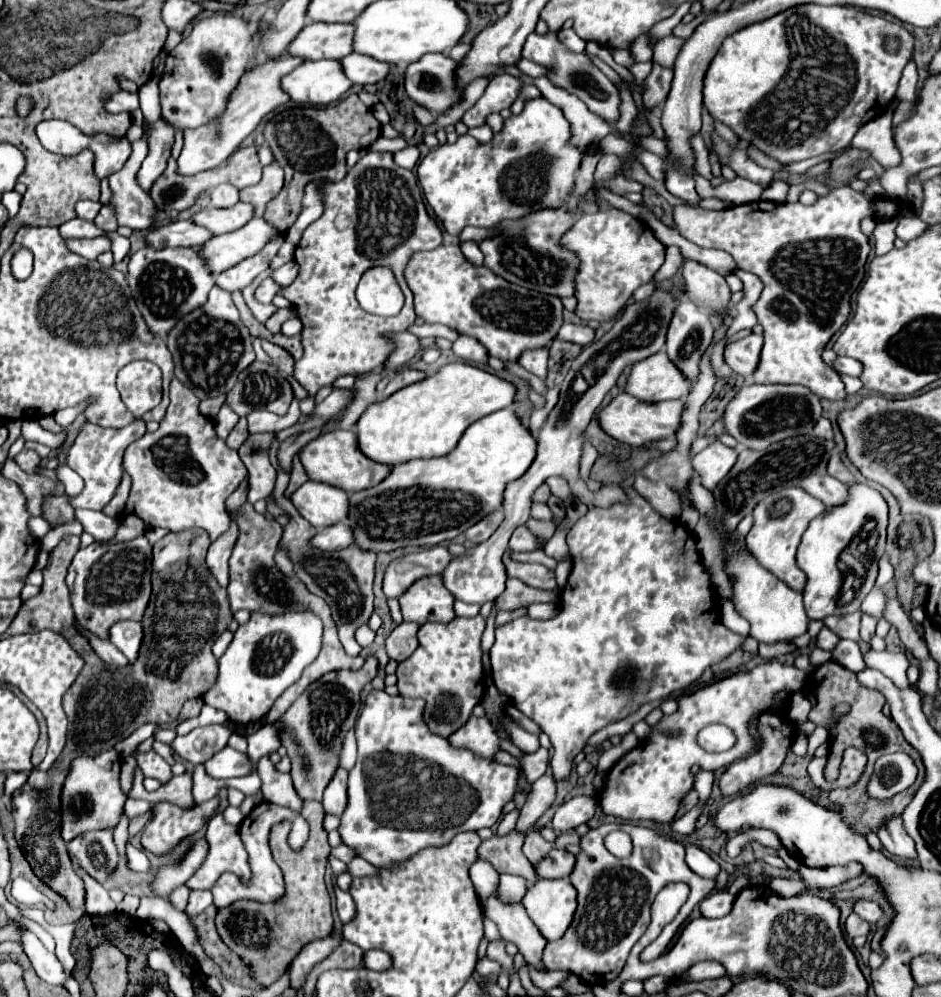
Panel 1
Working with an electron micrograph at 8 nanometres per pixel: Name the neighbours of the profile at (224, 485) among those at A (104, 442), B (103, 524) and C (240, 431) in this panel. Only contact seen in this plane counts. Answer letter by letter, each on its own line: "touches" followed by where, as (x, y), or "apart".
A: touches (126, 448)
B: touches (117, 531)
C: touches (229, 446)

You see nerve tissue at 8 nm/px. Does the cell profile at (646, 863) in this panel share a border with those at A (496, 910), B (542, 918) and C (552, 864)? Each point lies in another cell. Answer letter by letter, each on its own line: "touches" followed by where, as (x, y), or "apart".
A: touches (542, 957)
B: touches (574, 912)
C: touches (574, 866)

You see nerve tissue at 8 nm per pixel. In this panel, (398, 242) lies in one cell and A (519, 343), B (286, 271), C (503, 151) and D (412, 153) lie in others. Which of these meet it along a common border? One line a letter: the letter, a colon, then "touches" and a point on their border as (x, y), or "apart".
A: touches (405, 279)
B: touches (297, 275)
C: touches (425, 201)
D: touches (401, 166)

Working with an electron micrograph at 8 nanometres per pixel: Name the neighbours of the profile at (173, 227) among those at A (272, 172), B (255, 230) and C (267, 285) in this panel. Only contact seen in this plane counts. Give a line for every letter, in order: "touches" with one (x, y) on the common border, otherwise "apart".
A: apart
B: touches (206, 242)
C: apart

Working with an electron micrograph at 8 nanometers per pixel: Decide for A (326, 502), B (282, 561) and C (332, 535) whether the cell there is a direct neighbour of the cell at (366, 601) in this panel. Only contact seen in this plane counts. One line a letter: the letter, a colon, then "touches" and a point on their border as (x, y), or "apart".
A: touches (309, 522)
B: touches (289, 560)
C: touches (326, 550)

